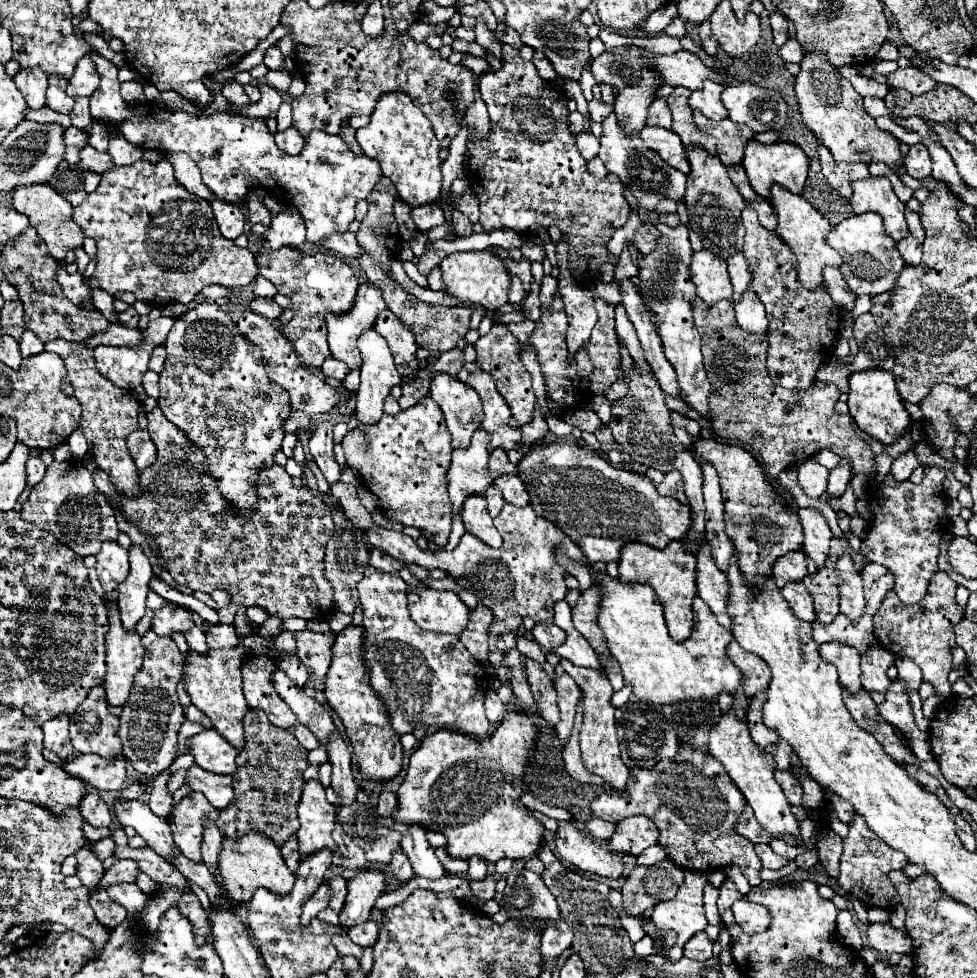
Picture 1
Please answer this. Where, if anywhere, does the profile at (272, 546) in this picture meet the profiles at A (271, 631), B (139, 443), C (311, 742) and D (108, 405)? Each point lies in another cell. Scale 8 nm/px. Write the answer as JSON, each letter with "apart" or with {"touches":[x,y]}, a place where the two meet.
{"A":{"touches":[277,617]},"B":{"touches":[156,450]},"C":"apart","D":{"touches":[140,488]}}

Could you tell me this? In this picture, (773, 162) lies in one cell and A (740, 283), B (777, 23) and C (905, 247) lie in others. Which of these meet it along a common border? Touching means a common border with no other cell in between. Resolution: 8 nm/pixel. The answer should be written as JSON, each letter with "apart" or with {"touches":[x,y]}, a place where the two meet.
{"A":"apart","B":"apart","C":"apart"}

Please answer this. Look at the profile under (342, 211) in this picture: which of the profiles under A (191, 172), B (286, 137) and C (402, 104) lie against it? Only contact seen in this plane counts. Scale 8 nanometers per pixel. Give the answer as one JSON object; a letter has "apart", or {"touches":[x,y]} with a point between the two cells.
{"A":{"touches":[196,166]},"B":{"touches":[286,152]},"C":{"touches":[375,160]}}

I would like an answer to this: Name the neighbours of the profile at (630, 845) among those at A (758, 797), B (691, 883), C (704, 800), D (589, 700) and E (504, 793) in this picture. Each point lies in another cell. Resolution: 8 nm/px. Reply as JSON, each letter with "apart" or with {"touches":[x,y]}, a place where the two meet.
{"A":"apart","B":"apart","C":{"touches":[648,818]},"D":"apart","E":"apart"}

